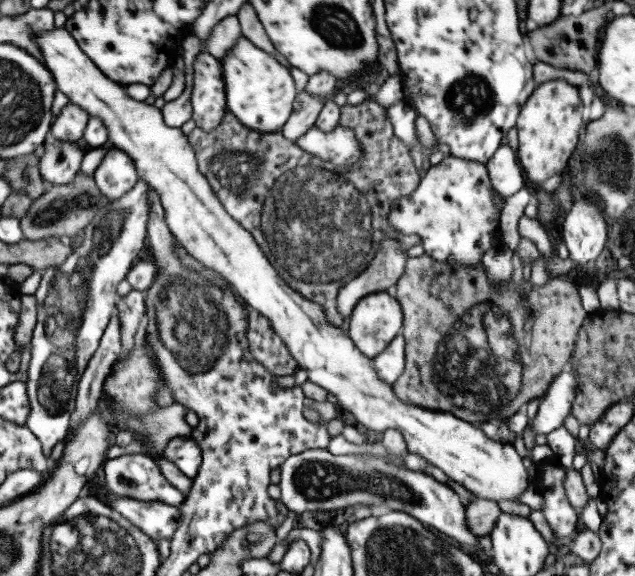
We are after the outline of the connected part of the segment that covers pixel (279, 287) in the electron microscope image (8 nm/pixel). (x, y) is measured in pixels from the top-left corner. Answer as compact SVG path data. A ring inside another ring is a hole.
M53 27L48 31L31 29L29 39L30 47L38 49L41 53L42 61L55 81L55 87L68 98L70 103L84 109L89 116L100 118L107 131L107 145L123 151L132 160L138 179L143 180L158 194L164 222L178 244L202 266L213 269L221 275L250 309L256 310L266 319L272 333L284 342L292 359L297 361L298 367L306 371L307 380L323 387L329 393L329 399L334 402L342 417L362 430L383 432L386 429L394 429L399 431L408 453L414 453L436 469L440 469L446 477L471 491L475 499L482 498L495 502L502 499L514 501L520 493L526 491L529 485L527 471L512 445L490 440L477 428L477 425L462 421L452 416L450 412L424 409L396 399L391 386L380 381L375 370L372 369L371 358L360 353L349 339L345 325L336 327L328 324L321 305L308 301L306 297L302 297L284 283L284 280L264 258L253 235L244 231L244 227L240 227L224 211L203 174L199 172L193 149L187 142L187 136L180 132L180 128L168 127L163 122L161 111L152 104L127 96L125 88L115 81L110 81L86 57L68 30L63 27Z

